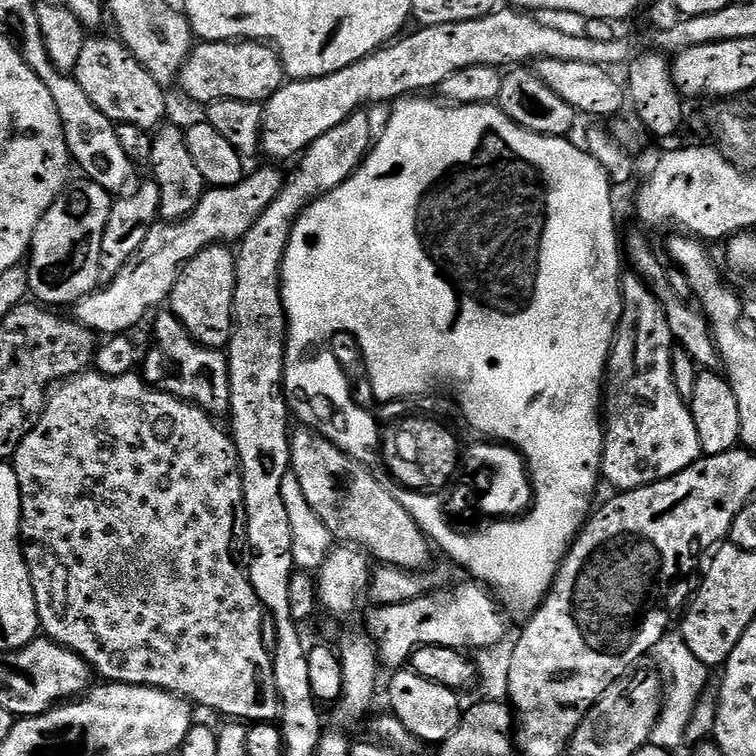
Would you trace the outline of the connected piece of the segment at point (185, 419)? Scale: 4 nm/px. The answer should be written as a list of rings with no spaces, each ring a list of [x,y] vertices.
[[[95,370],[85,371],[78,376],[72,376],[68,380],[61,380],[58,384],[53,384],[48,390],[48,395],[44,402],[44,409],[38,418],[35,426],[28,431],[26,438],[18,446],[16,455],[12,457],[10,463],[18,474],[18,486],[20,487],[20,497],[22,498],[22,510],[20,511],[20,543],[24,545],[24,561],[30,570],[30,592],[36,599],[34,610],[40,619],[40,627],[43,635],[47,639],[60,644],[64,648],[69,648],[74,654],[78,654],[92,668],[93,673],[101,681],[114,684],[137,684],[147,688],[161,688],[164,692],[172,692],[175,696],[183,696],[185,700],[193,705],[201,704],[204,708],[209,708],[212,712],[221,712],[236,722],[272,722],[280,715],[280,699],[278,698],[278,686],[274,682],[274,670],[272,669],[272,654],[262,644],[262,622],[266,617],[264,608],[260,604],[258,594],[254,594],[254,586],[250,586],[248,569],[246,567],[246,557],[248,554],[248,539],[246,538],[246,506],[244,505],[244,495],[242,494],[242,474],[240,473],[240,460],[236,457],[236,442],[232,439],[229,429],[220,425],[221,421],[217,417],[208,415],[198,406],[190,402],[180,400],[177,396],[171,396],[168,392],[157,390],[151,392],[136,374],[127,376],[101,376]]]

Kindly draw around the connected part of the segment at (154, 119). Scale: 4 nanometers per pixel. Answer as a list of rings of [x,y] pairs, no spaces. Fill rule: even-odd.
[[[92,34],[85,39],[82,54],[78,54],[78,66],[74,73],[78,86],[86,90],[90,102],[94,102],[94,106],[98,106],[98,110],[102,110],[102,114],[106,114],[106,118],[110,118],[113,124],[129,124],[149,130],[159,129],[165,123],[164,111],[168,108],[168,100],[164,97],[165,85],[154,82],[154,78],[150,78],[150,74],[138,62],[138,58],[134,58],[134,54],[130,54],[128,47],[115,35],[96,35],[100,34]]]

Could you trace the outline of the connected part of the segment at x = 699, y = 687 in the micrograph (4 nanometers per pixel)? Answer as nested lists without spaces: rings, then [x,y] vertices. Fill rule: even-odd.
[[[674,630],[669,631],[656,644],[654,662],[660,669],[663,688],[660,714],[656,719],[650,742],[659,748],[674,752],[676,748],[682,748],[685,745],[686,726],[693,716],[695,706],[709,685],[710,670],[691,653],[684,637]]]

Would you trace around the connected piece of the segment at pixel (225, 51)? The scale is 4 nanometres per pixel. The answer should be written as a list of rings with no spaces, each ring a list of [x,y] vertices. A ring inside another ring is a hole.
[[[209,40],[193,47],[182,66],[178,88],[201,106],[215,100],[266,102],[286,83],[280,53],[267,42],[255,40]]]

